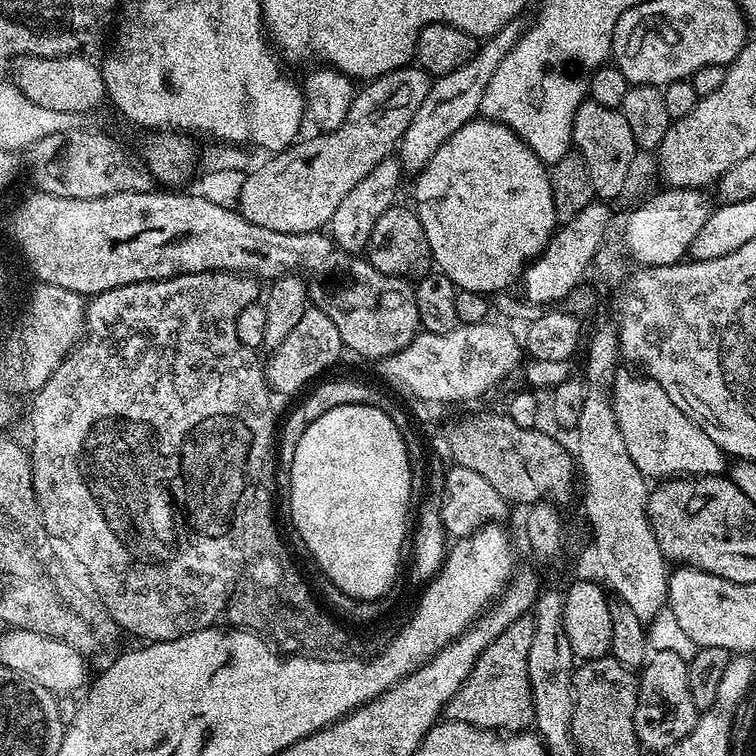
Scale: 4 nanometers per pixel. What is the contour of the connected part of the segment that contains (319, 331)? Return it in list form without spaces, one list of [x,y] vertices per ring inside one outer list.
[[[310,306],[302,314],[298,326],[294,326],[294,330],[290,330],[286,338],[282,338],[280,345],[271,349],[269,356],[272,357],[266,360],[268,387],[273,393],[281,392],[284,396],[294,395],[299,388],[307,389],[313,381],[327,373],[324,371],[339,358],[340,352],[344,351],[345,347],[338,334],[338,326],[334,326],[334,322],[330,322],[330,318],[322,314],[322,310]]]

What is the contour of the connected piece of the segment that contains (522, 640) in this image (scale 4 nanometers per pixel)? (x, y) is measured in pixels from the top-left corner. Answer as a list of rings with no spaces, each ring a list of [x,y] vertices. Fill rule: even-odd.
[[[531,615],[518,618],[509,628],[502,630],[490,646],[476,659],[474,670],[462,682],[462,686],[444,707],[443,715],[475,728],[499,730],[515,734],[533,727],[533,709],[530,674],[527,660],[534,642],[535,626]]]

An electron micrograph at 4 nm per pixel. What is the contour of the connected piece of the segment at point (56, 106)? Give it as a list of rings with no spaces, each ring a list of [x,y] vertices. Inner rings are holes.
[[[87,55],[70,56],[21,56],[10,69],[11,83],[18,91],[26,94],[34,106],[46,106],[46,110],[59,112],[95,113],[100,103],[105,103],[106,93],[100,65],[94,59],[87,60]]]

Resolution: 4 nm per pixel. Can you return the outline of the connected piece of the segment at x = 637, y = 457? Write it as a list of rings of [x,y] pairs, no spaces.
[[[617,371],[610,389],[612,409],[634,466],[652,482],[721,475],[725,471],[726,453],[670,402],[670,394],[666,394],[658,382],[635,375]]]

